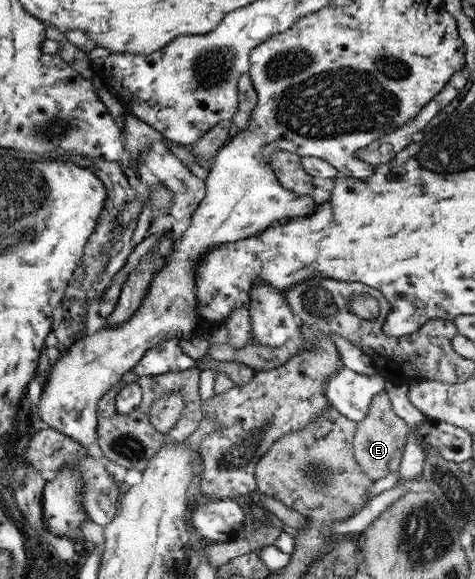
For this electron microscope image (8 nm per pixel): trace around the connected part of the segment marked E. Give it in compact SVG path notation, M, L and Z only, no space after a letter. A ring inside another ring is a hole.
M383 389L370 402L366 417L357 422L353 454L360 471L368 474L374 481L386 477L388 473L399 472L408 432L409 425L393 410L390 397Z

